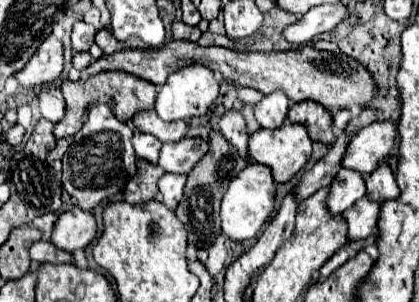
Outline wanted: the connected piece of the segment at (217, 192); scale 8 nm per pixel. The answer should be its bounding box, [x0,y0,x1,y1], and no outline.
[176,133,250,249]

